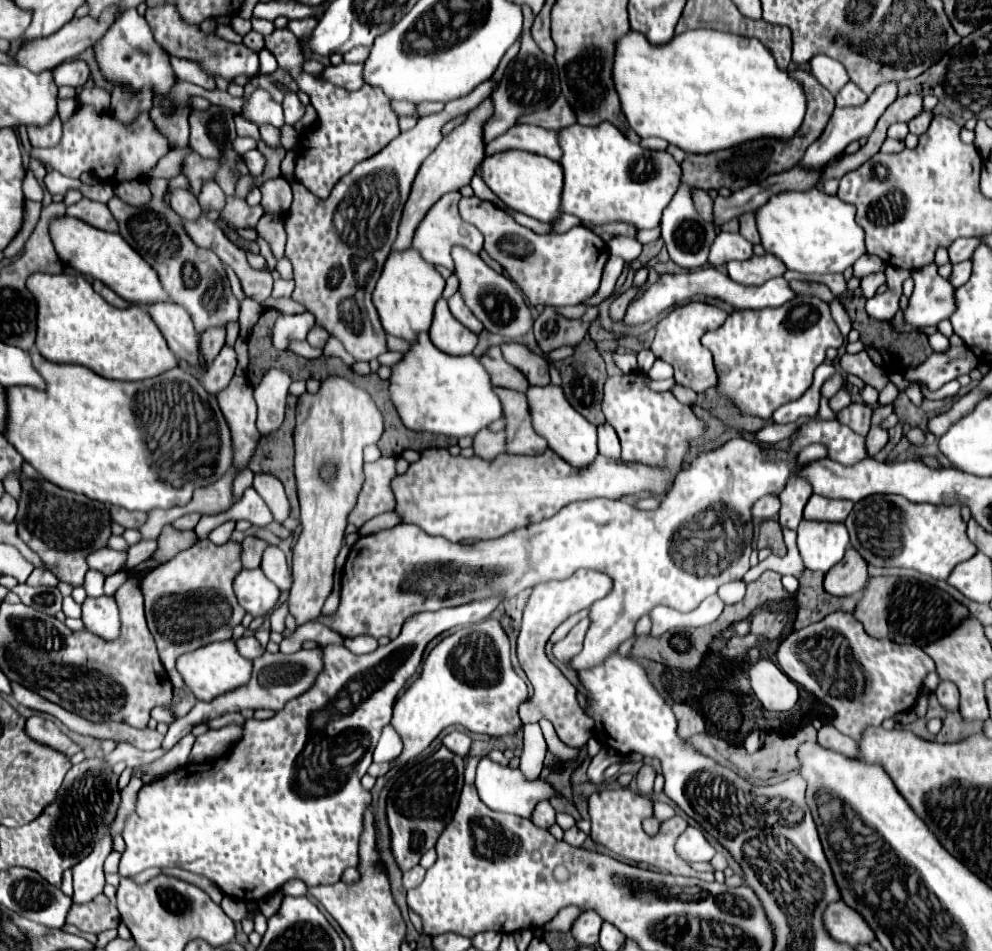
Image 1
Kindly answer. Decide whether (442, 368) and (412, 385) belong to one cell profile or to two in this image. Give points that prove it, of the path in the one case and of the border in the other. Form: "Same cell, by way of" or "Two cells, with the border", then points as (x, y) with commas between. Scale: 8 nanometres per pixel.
Same cell, by way of (431, 362)

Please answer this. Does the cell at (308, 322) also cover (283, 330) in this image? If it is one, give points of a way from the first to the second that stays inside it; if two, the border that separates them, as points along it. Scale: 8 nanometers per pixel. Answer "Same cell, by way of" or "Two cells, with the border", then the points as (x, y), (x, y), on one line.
Same cell, by way of (296, 322)

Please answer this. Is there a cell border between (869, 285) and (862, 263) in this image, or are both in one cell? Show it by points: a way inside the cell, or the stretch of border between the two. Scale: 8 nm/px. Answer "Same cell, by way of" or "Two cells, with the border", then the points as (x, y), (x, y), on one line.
Two cells, with the border (861, 278), (869, 276), (873, 273), (884, 272)

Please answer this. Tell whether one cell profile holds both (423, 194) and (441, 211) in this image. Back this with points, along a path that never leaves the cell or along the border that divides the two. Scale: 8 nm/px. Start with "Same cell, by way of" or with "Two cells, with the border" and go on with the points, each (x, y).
Two cells, with the border (412, 248), (412, 240), (416, 233), (417, 225), (420, 225), (423, 217), (426, 217), (430, 206), (433, 206), (447, 193), (459, 192)

